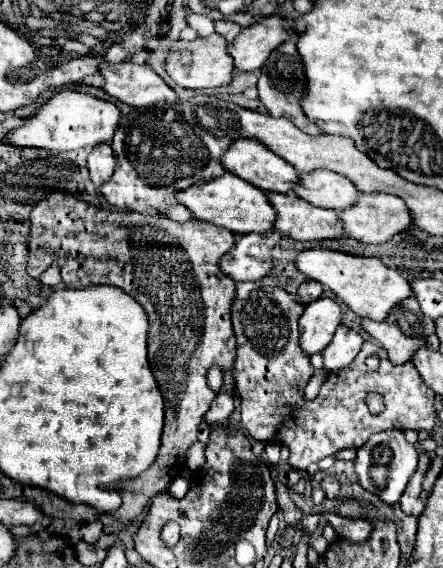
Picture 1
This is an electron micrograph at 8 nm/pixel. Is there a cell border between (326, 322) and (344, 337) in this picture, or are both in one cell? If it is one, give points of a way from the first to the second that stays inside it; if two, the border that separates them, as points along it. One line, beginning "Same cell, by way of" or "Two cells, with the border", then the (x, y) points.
Two cells, with the border (322, 353), (331, 343), (337, 328), (342, 323)

